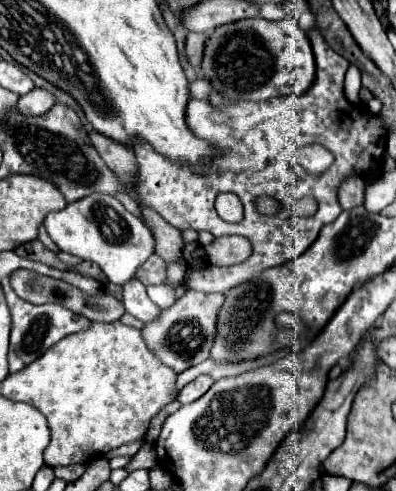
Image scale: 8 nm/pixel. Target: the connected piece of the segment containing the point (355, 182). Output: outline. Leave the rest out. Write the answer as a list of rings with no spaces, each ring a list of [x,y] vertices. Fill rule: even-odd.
[[[357,174],[347,176],[341,182],[339,192],[337,192],[337,198],[339,198],[341,208],[347,210],[347,208],[361,206],[363,204],[363,190],[365,190],[365,180],[361,176],[357,176]]]

